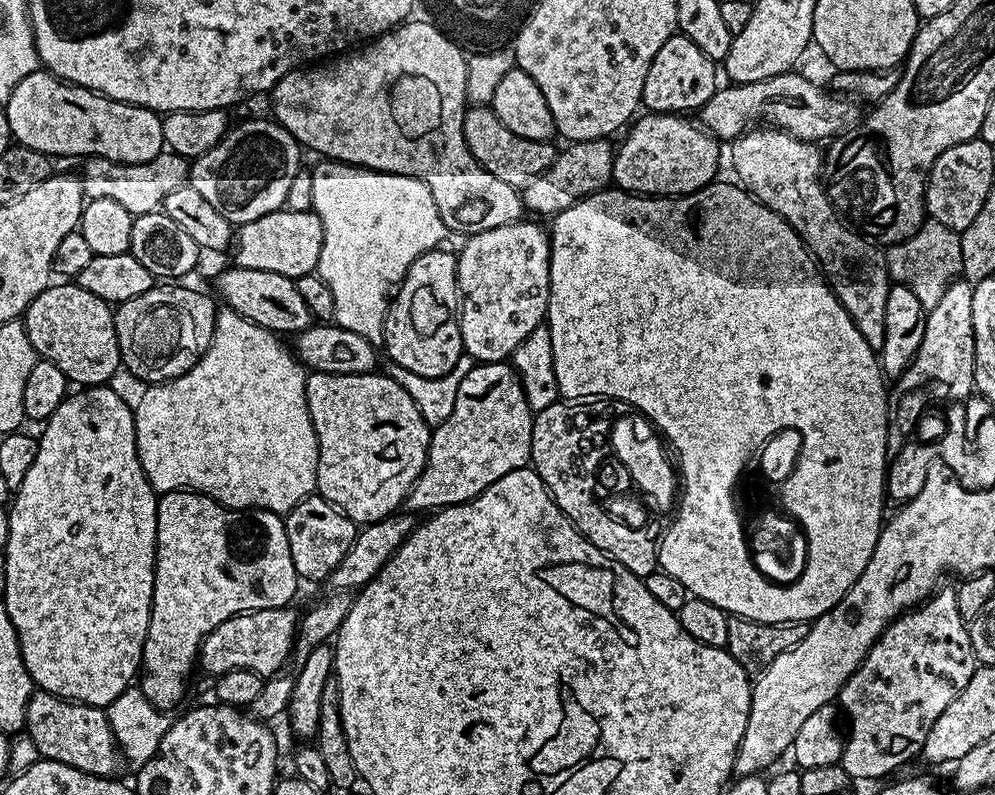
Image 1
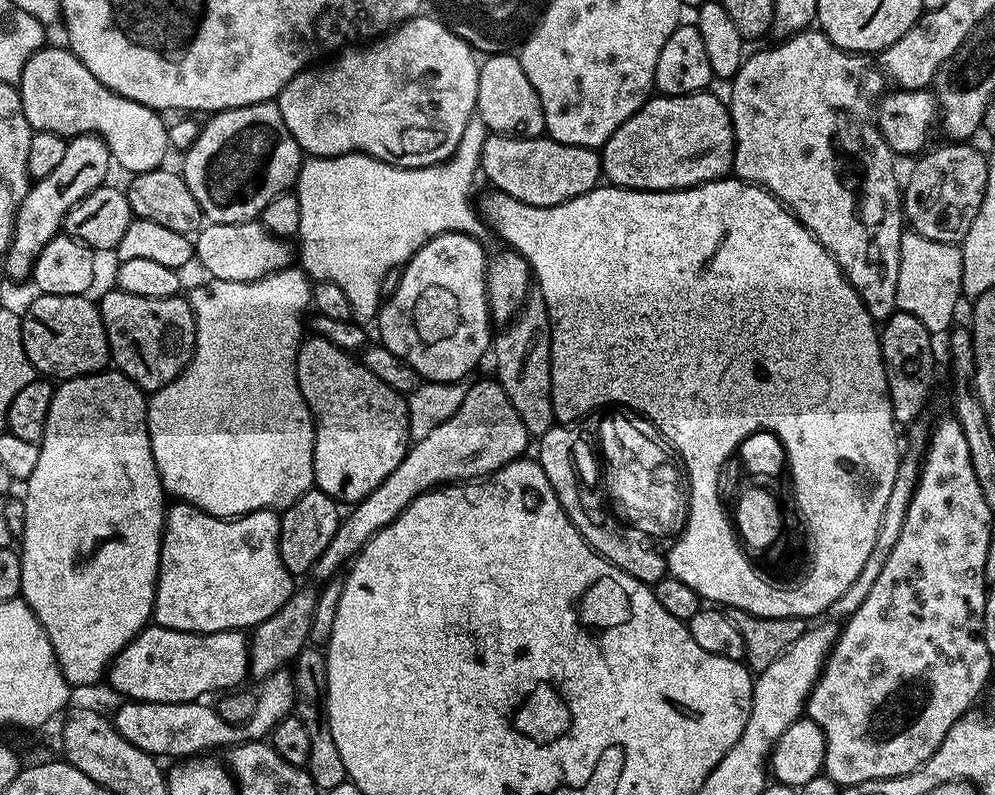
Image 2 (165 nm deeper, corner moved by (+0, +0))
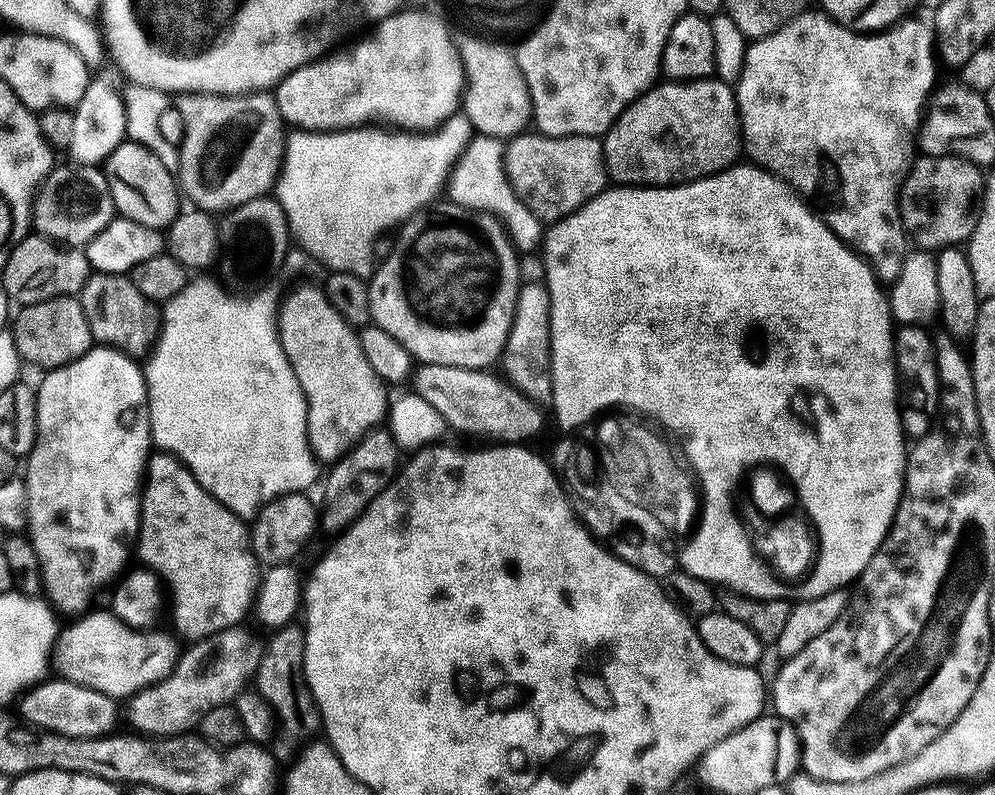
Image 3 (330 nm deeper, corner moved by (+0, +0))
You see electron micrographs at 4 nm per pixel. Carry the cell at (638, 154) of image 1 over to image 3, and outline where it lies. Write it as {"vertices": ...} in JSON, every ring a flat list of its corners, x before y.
{"vertices":[[715,78,689,80,687,82,660,82,648,89,643,96,639,96,634,103,620,115,611,128,602,137,604,146,604,165,608,168,608,175,620,186,643,186,646,188,666,188,673,184,687,184,689,180,703,180,706,176,715,176,726,168,737,163,736,155,742,152,742,137,740,135,740,113,736,110,736,93,733,85,723,84]]}

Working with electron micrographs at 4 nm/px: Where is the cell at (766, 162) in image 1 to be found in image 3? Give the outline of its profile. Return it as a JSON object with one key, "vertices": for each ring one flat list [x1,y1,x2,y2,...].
{"vertices":[[823,11,804,12,801,16,793,15,785,19,778,30,774,30,761,40,753,40,746,50,746,62,742,66,740,79,734,85,736,93,736,110,740,113,740,135,742,137,742,152,749,156,755,167,776,176,803,198,814,209,817,216,823,220,827,228,840,241,848,246,870,269,871,274,881,285,892,286,903,270,906,253,906,233,904,223,900,220,900,185,906,175,906,160,904,164,904,136,900,133,900,120,911,112,919,113,922,103,933,91,936,80,934,66,934,34,920,20,905,19,903,22,875,34,853,34,849,29,841,27,831,16]]}

